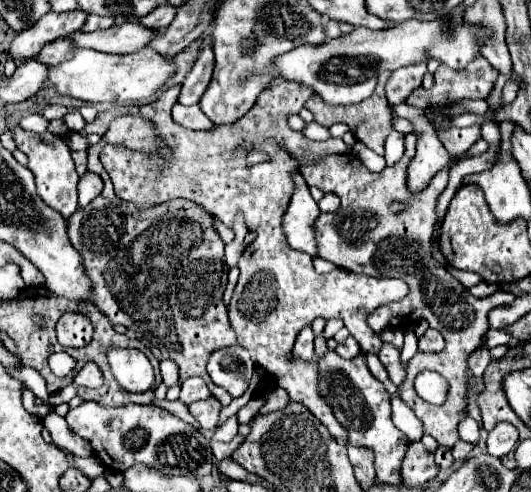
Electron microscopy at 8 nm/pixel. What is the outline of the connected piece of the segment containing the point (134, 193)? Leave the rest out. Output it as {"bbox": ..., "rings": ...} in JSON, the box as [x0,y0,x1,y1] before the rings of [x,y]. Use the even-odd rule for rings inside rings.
{"bbox":[81,83,407,441],"rings":[[[281,83],[279,91],[287,93],[281,97],[289,97],[289,103],[295,105],[289,107],[291,111],[277,111],[277,115],[273,117],[255,111],[255,115],[247,115],[247,119],[239,123],[219,125],[209,131],[191,131],[175,123],[171,117],[171,107],[177,103],[179,97],[179,85],[173,85],[165,89],[163,97],[159,97],[153,103],[137,107],[111,107],[109,111],[99,113],[97,119],[87,129],[83,129],[81,135],[103,135],[107,131],[109,121],[123,113],[147,117],[157,125],[161,137],[169,141],[172,156],[165,160],[156,155],[146,156],[120,145],[106,145],[100,159],[109,174],[116,195],[127,195],[121,199],[133,201],[137,207],[185,197],[207,207],[223,223],[233,223],[233,215],[237,211],[243,211],[245,223],[247,227],[251,227],[251,231],[257,233],[257,239],[251,245],[247,245],[239,259],[241,275],[229,303],[229,317],[231,327],[237,333],[237,343],[251,353],[255,365],[267,369],[273,375],[277,387],[283,387],[293,401],[303,403],[323,425],[327,425],[329,433],[335,439],[347,441],[347,431],[333,417],[331,406],[319,395],[315,363],[297,361],[291,355],[291,347],[295,343],[297,333],[315,317],[341,317],[345,321],[345,327],[349,327],[351,335],[361,345],[361,349],[377,355],[379,347],[383,347],[383,339],[375,335],[375,331],[371,331],[371,327],[367,325],[367,315],[383,303],[403,299],[407,295],[407,289],[401,279],[375,279],[353,273],[353,291],[345,291],[345,275],[317,275],[313,271],[311,257],[287,245],[285,235],[281,231],[281,217],[287,209],[291,195],[271,195],[271,183],[263,183],[263,179],[251,179],[251,171],[247,171],[245,167],[245,153],[255,147],[263,149],[263,131],[271,131],[271,167],[275,167],[275,171],[283,171],[283,175],[289,175],[303,161],[321,159],[329,153],[345,153],[347,147],[343,139],[327,139],[317,143],[289,129],[285,117],[289,113],[297,113],[303,107],[303,101],[307,101],[313,95],[313,91],[297,83]]]}

